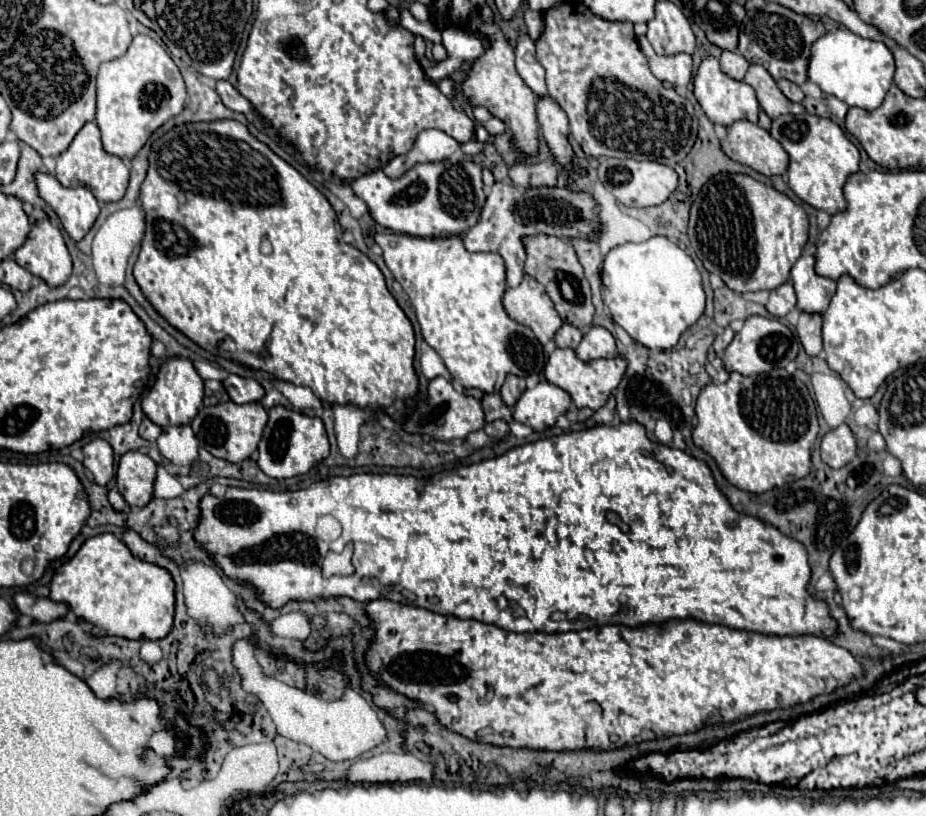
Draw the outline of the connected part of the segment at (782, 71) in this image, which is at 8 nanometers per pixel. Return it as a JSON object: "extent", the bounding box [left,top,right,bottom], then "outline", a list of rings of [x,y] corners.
{"extent":[738,2,826,86],"outline":[[[766,2],[766,6],[762,10],[750,12],[746,16],[746,20],[742,22],[738,52],[750,64],[762,64],[772,74],[774,80],[786,78],[786,80],[802,86],[808,80],[810,48],[824,34],[826,34],[826,28],[822,22],[796,14],[790,8],[784,8],[776,2]]]}

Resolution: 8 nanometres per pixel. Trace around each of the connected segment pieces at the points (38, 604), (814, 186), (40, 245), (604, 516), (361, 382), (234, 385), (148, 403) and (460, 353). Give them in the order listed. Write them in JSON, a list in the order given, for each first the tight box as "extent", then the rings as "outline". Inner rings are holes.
[{"extent":[12,592,68,622],"outline":[[[22,592],[12,596],[12,604],[20,616],[30,616],[36,622],[52,622],[68,612],[66,604],[58,604],[48,598],[34,598],[32,604],[26,606],[26,594],[22,594]]]},{"extent":[770,114,860,216],"outline":[[[788,114],[772,120],[770,134],[790,154],[788,184],[794,194],[802,202],[814,206],[816,210],[824,210],[830,216],[846,210],[846,198],[842,194],[842,188],[848,176],[858,172],[860,152],[844,136],[842,128],[828,118],[820,118],[812,114],[800,114],[800,116]]]},{"extent":[14,220,72,288],"outline":[[[48,220],[32,224],[28,240],[14,252],[14,260],[42,278],[50,288],[62,286],[72,272],[72,260],[64,238]]]},{"extent":[194,422,836,636],"outline":[[[620,422],[618,426],[594,426],[578,432],[566,432],[560,436],[550,436],[544,440],[536,440],[524,446],[516,446],[502,456],[482,460],[470,466],[458,466],[454,470],[444,470],[434,474],[432,478],[414,478],[414,476],[396,476],[396,474],[352,474],[352,476],[332,476],[328,480],[320,480],[310,484],[308,488],[300,488],[294,492],[272,492],[260,488],[236,488],[228,486],[224,498],[216,498],[206,494],[200,500],[200,516],[198,528],[194,530],[194,540],[210,554],[214,564],[222,568],[222,572],[234,582],[248,584],[256,588],[260,600],[270,608],[282,608],[292,600],[314,602],[322,598],[340,598],[348,596],[358,602],[368,602],[376,598],[386,598],[398,604],[410,604],[416,608],[426,608],[430,612],[438,612],[444,616],[472,618],[486,624],[500,626],[510,632],[570,632],[604,624],[662,624],[666,620],[702,620],[710,624],[724,624],[738,630],[774,634],[774,636],[800,636],[800,634],[816,634],[816,636],[832,636],[836,632],[836,622],[828,612],[828,604],[824,600],[816,600],[808,594],[806,584],[810,580],[810,566],[806,548],[784,536],[770,524],[760,522],[754,516],[738,514],[726,496],[716,488],[712,472],[702,460],[692,458],[690,454],[670,448],[664,444],[656,444],[648,440],[642,424]],[[330,514],[342,526],[342,536],[334,542],[324,544],[332,552],[340,552],[348,542],[354,544],[352,554],[352,576],[334,576],[334,578],[308,578],[308,542],[318,544],[314,536],[314,526],[320,516]],[[510,600],[522,608],[522,616],[514,616],[510,608]]]},{"extent":[134,120,418,408],"outline":[[[212,120],[212,122],[180,124],[168,130],[164,136],[156,138],[148,154],[148,174],[140,186],[138,200],[146,214],[146,234],[142,240],[138,260],[134,264],[134,278],[142,288],[144,296],[152,302],[152,306],[174,328],[184,332],[198,346],[210,352],[230,354],[232,360],[242,362],[254,370],[266,370],[284,382],[308,386],[316,396],[320,396],[328,404],[384,408],[384,406],[390,406],[396,398],[414,396],[418,392],[418,376],[412,366],[414,364],[414,330],[406,314],[400,310],[400,306],[388,292],[380,268],[358,248],[342,240],[342,228],[338,224],[336,212],[332,210],[324,194],[320,194],[296,168],[292,168],[288,162],[276,156],[266,144],[256,140],[242,122]],[[262,238],[268,238],[272,244],[270,254],[260,252]]]},{"extent":[224,374,264,404],"outline":[[[228,374],[228,378],[224,380],[224,386],[226,386],[226,392],[230,394],[230,400],[234,400],[236,404],[260,402],[264,396],[264,388],[252,378]]]},{"extent":[142,358,204,426],"outline":[[[168,358],[158,370],[152,390],[142,400],[142,410],[158,426],[178,426],[188,424],[198,414],[202,398],[204,398],[204,382],[198,376],[194,364],[186,358]]]},{"extent":[374,232,544,394],"outline":[[[386,232],[386,234],[376,234],[374,240],[384,250],[386,266],[406,290],[410,304],[416,310],[416,318],[420,322],[420,332],[424,340],[444,360],[454,382],[458,382],[464,388],[478,388],[486,394],[494,394],[496,390],[500,390],[508,374],[514,376],[542,374],[544,370],[542,344],[536,340],[530,328],[514,322],[502,306],[502,294],[506,290],[506,268],[502,256],[492,252],[472,254],[464,248],[462,240],[456,236],[414,238],[414,236]]]}]

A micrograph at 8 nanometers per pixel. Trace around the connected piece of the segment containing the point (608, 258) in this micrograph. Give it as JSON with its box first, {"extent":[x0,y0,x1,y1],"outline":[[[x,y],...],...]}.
{"extent":[602,236,704,350],"outline":[[[652,236],[646,242],[626,242],[608,250],[602,262],[602,298],[610,308],[612,320],[622,326],[636,342],[650,350],[670,350],[676,346],[682,332],[686,332],[704,312],[702,278],[694,260],[666,236]]]}

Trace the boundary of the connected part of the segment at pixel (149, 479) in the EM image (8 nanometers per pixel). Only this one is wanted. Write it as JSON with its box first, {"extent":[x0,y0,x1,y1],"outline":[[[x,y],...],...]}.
{"extent":[116,450,156,508],"outline":[[[130,450],[120,458],[116,486],[132,508],[142,508],[152,500],[156,462],[142,452]]]}

